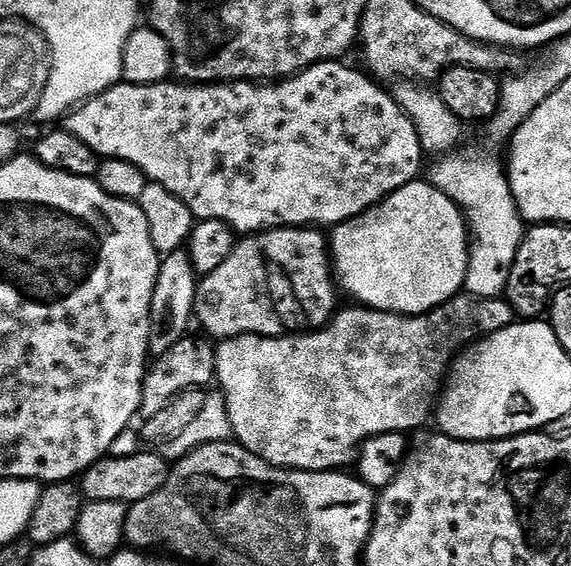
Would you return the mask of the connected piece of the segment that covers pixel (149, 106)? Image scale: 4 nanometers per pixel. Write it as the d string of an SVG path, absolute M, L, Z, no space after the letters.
M324 61L312 63L311 66L299 72L299 74L292 75L289 79L280 79L278 81L228 81L226 83L185 83L182 81L171 83L172 81L164 81L161 83L146 83L145 85L121 81L115 87L110 87L110 89L103 91L100 95L95 95L91 99L85 100L84 103L80 103L75 110L68 111L65 116L65 130L73 133L81 141L85 141L85 145L89 145L89 149L93 149L95 154L103 159L120 159L121 161L129 161L133 165L137 165L137 169L141 169L146 173L150 182L159 183L165 189L169 189L169 193L181 197L181 201L185 201L185 205L189 205L189 209L195 214L196 220L216 219L217 221L225 221L236 233L258 233L260 231L274 231L277 227L309 227L312 225L319 229L331 229L334 228L336 223L344 223L350 219L356 219L358 215L364 215L368 209L383 202L383 198L387 195L392 195L397 189L416 182L420 178L419 170L423 167L423 159L425 160L425 152L419 140L417 129L413 125L413 121L395 102L394 94L390 90L388 92L382 91L379 88L382 86L374 78L368 77L362 70L360 71L354 71L353 68L346 67L343 61Z

